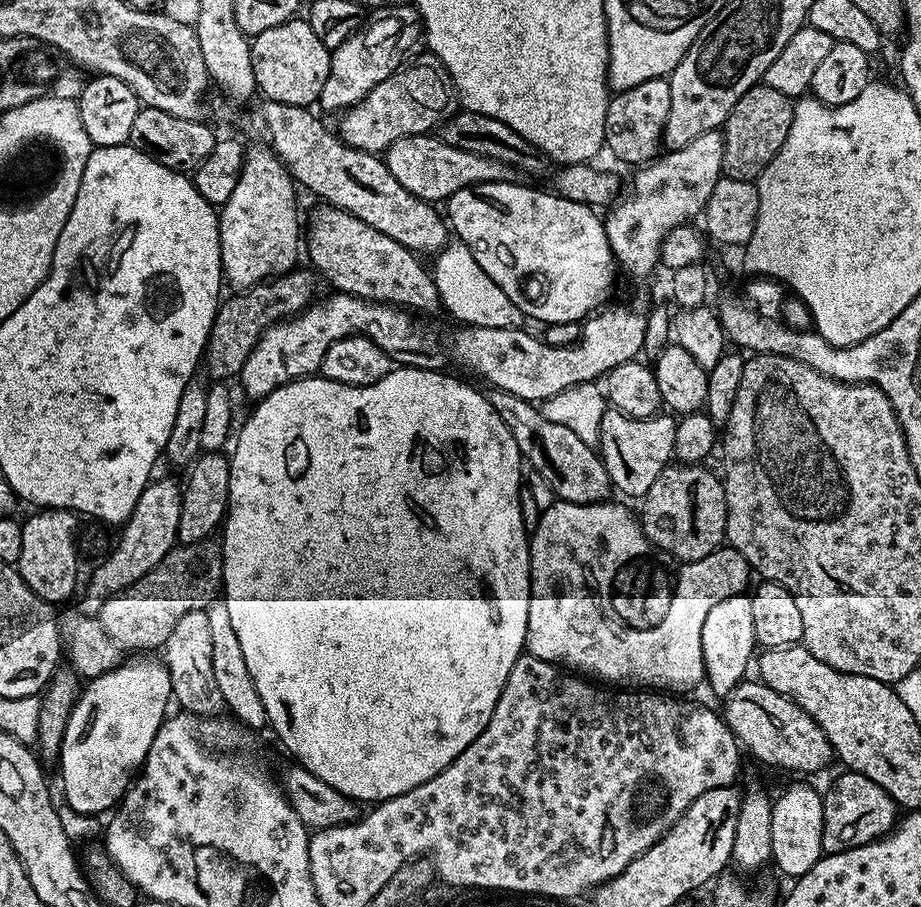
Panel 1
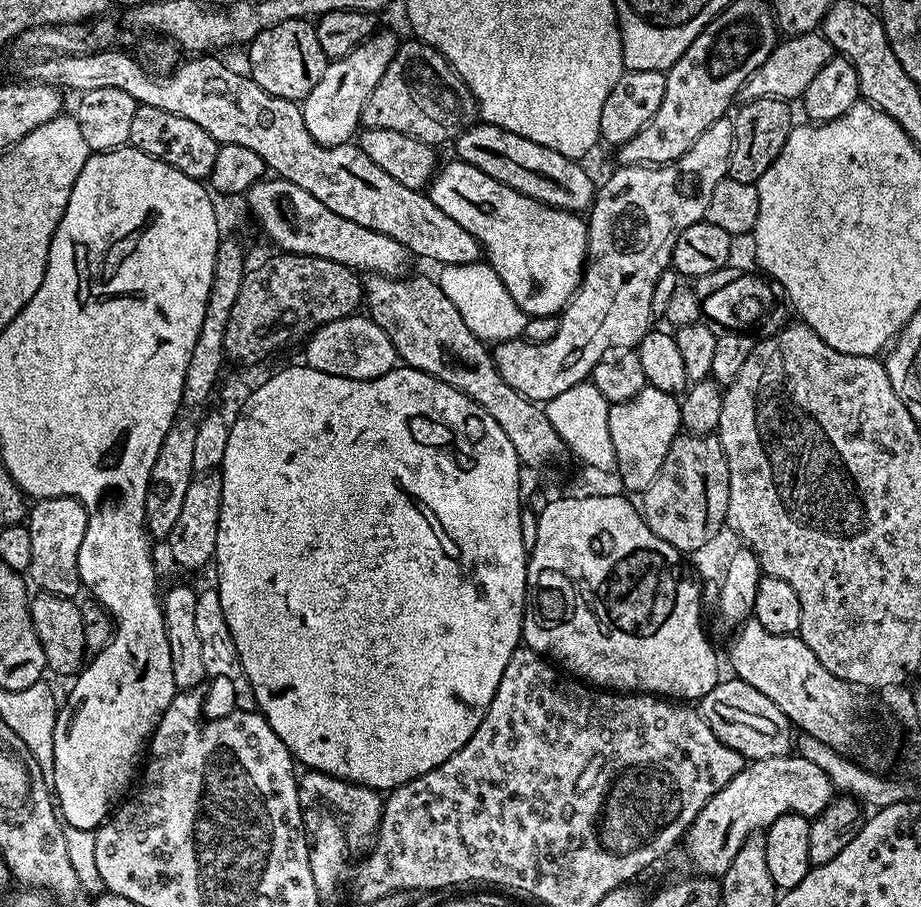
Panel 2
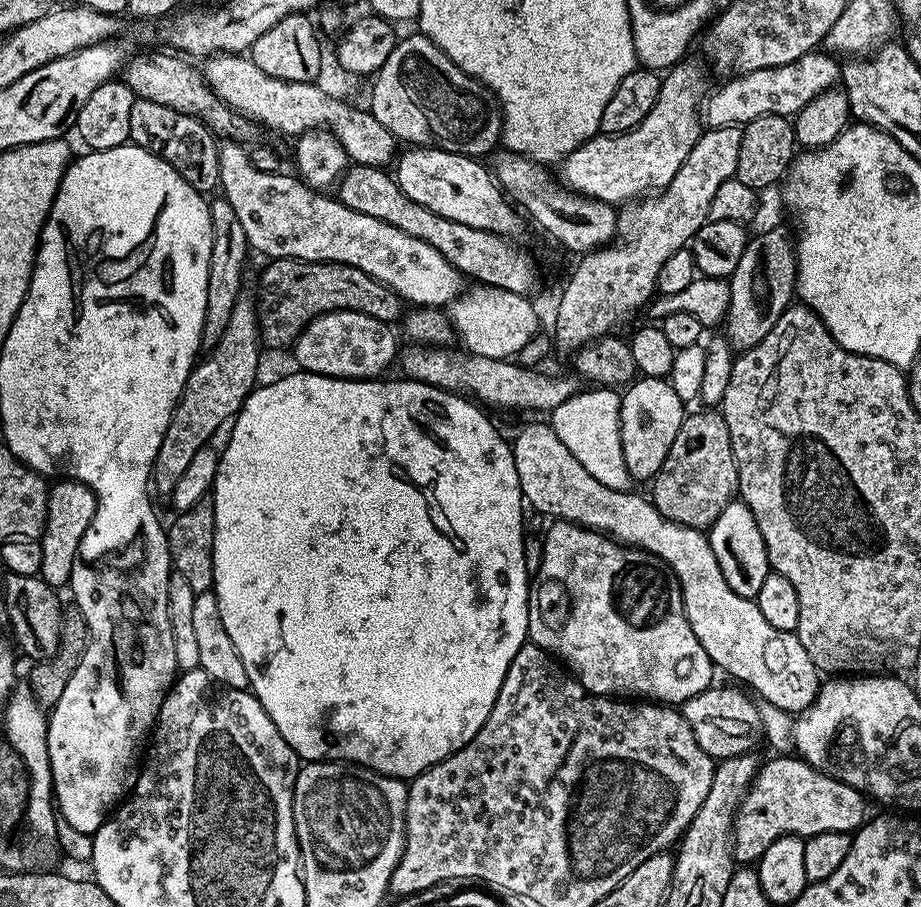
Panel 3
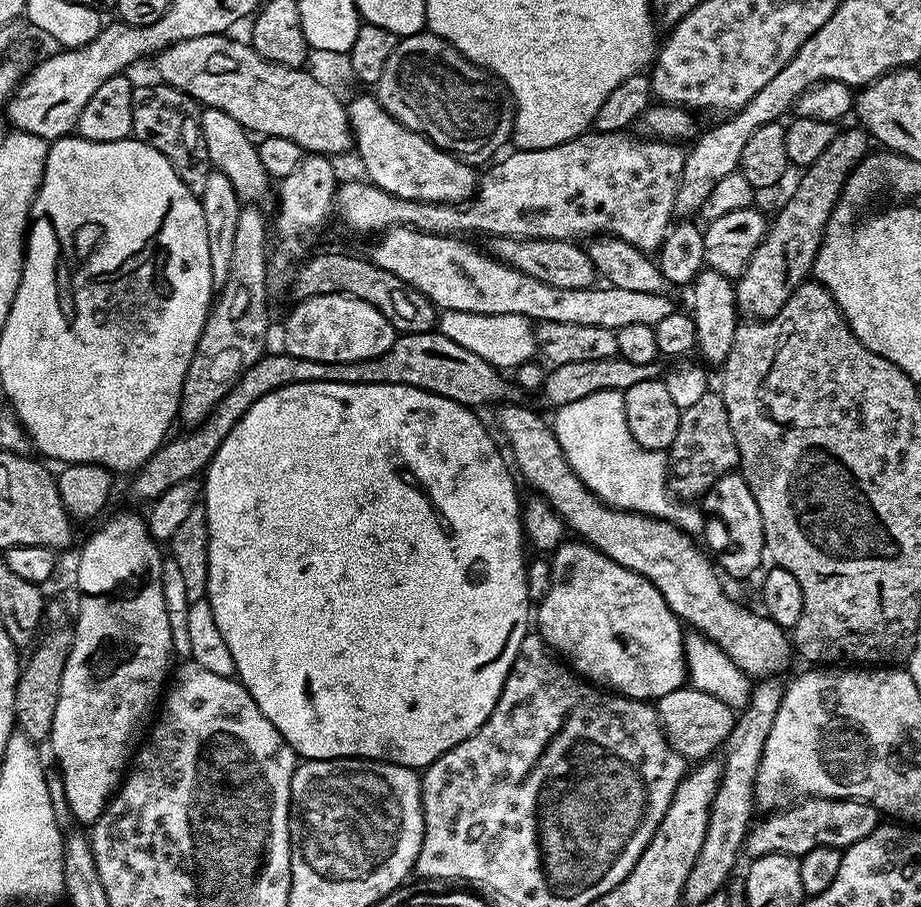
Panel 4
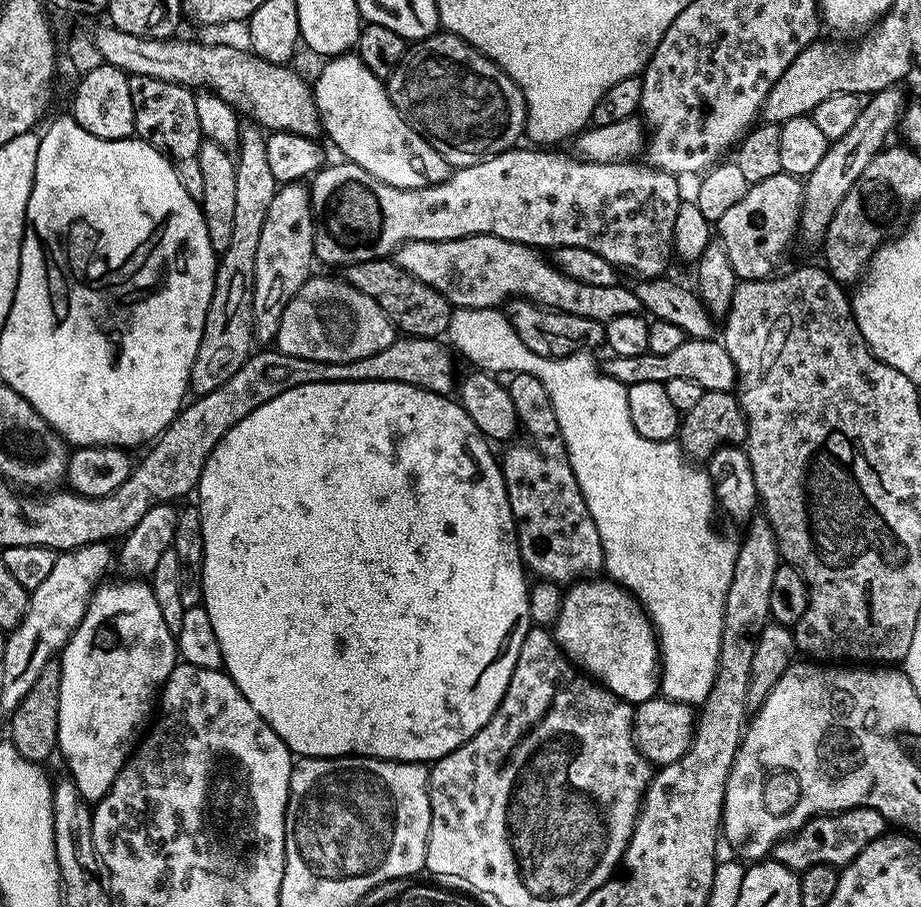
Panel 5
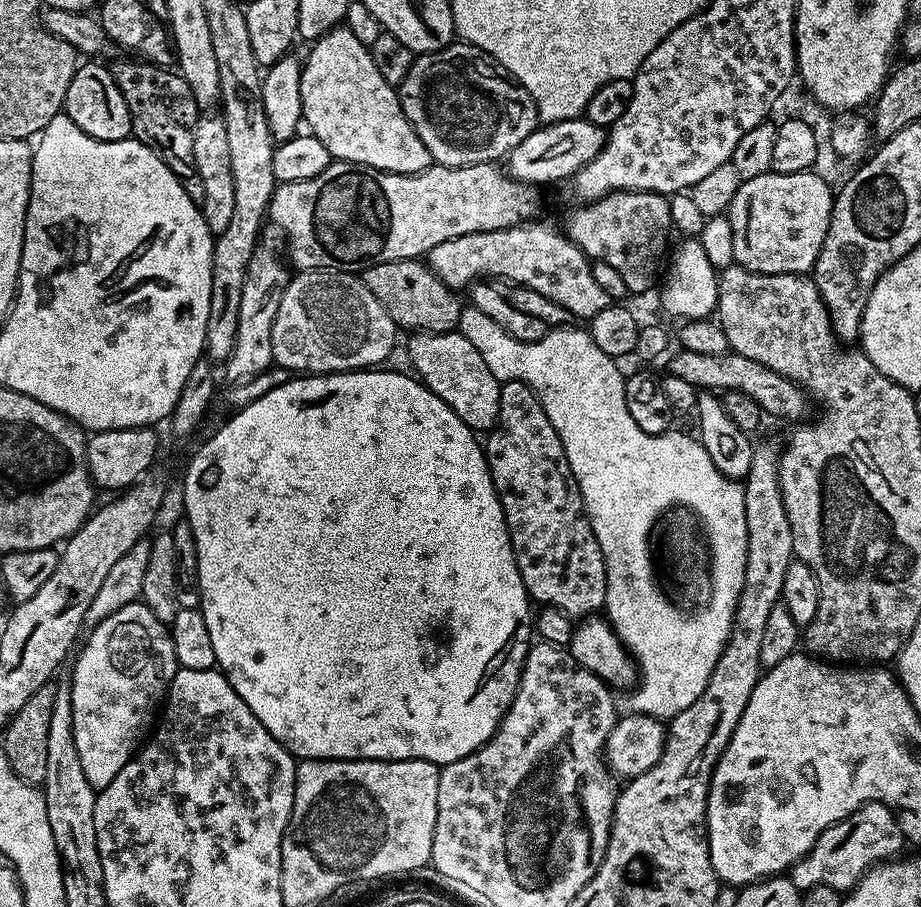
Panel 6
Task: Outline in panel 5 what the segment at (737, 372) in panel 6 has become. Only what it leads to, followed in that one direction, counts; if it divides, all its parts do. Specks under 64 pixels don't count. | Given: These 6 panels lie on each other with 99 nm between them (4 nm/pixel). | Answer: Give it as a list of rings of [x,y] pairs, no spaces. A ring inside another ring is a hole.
[[[686,338],[682,346],[667,354],[647,351],[634,354],[634,358],[609,355],[607,359],[608,361],[603,361],[602,371],[625,386],[638,382],[658,382],[664,385],[670,382],[670,378],[686,378],[690,382],[698,382],[698,386],[702,386],[705,392],[732,392],[738,384],[734,358],[730,358],[724,343],[716,338],[710,340]]]

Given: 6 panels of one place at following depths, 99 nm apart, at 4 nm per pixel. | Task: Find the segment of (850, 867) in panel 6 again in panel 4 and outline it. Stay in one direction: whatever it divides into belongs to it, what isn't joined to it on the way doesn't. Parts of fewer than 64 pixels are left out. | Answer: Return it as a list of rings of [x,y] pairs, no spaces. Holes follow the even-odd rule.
[[[810,799],[810,800],[801,800],[798,804],[793,804],[790,808],[782,808],[775,812],[767,813],[763,818],[757,819],[755,823],[751,825],[748,829],[748,839],[746,841],[746,852],[749,857],[755,858],[758,856],[765,856],[766,854],[786,854],[787,856],[801,857],[805,856],[807,852],[810,850],[814,850],[817,848],[819,844],[822,846],[830,846],[831,848],[845,849],[851,846],[854,842],[858,842],[862,838],[866,838],[866,834],[870,834],[876,829],[876,825],[881,823],[882,816],[881,813],[877,812],[876,807],[873,804],[867,804],[866,802],[862,802],[861,800],[818,800],[818,799]]]

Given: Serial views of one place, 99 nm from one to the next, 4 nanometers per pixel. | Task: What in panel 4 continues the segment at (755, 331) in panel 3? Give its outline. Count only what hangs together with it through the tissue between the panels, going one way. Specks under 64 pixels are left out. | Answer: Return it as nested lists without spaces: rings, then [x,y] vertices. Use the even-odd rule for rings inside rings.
[[[863,127],[837,131],[836,136],[826,146],[826,151],[818,157],[818,162],[803,169],[800,181],[792,192],[792,197],[780,208],[776,217],[771,217],[762,242],[748,259],[748,265],[735,281],[736,311],[741,317],[753,321],[770,320],[786,306],[790,294],[798,285],[812,276],[812,267],[824,241],[824,231],[836,209],[840,195],[844,193],[844,183],[861,160],[869,155],[870,137]]]

